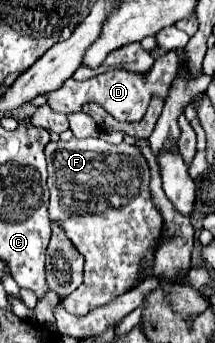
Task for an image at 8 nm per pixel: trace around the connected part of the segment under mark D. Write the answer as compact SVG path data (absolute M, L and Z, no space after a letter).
M169 51L163 57L157 57L153 69L145 75L129 73L129 71L123 71L123 69L113 69L113 71L107 71L103 75L97 75L97 77L81 81L81 83L75 81L75 79L67 79L61 89L47 95L49 107L57 113L67 115L67 113L81 111L81 107L85 103L97 103L107 113L111 113L117 121L135 123L135 121L141 121L141 118L145 115L145 109L147 109L147 103L151 101L151 95L159 95L161 99L167 97L169 85L171 85L175 75L177 75L177 55L173 51Z

